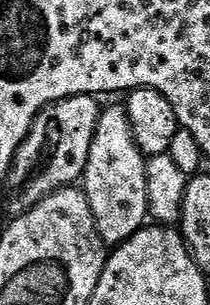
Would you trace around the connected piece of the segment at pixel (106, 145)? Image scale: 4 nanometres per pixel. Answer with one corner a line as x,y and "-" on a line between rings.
122,103
115,104
112,108
104,107
99,114
93,146
89,152
89,162
81,177
82,191
87,193
87,201
93,210
95,225
104,245
121,245
133,238
133,234
137,234
148,223
151,199
147,185
147,161
148,157
143,155
133,136
133,126
127,117
126,107

